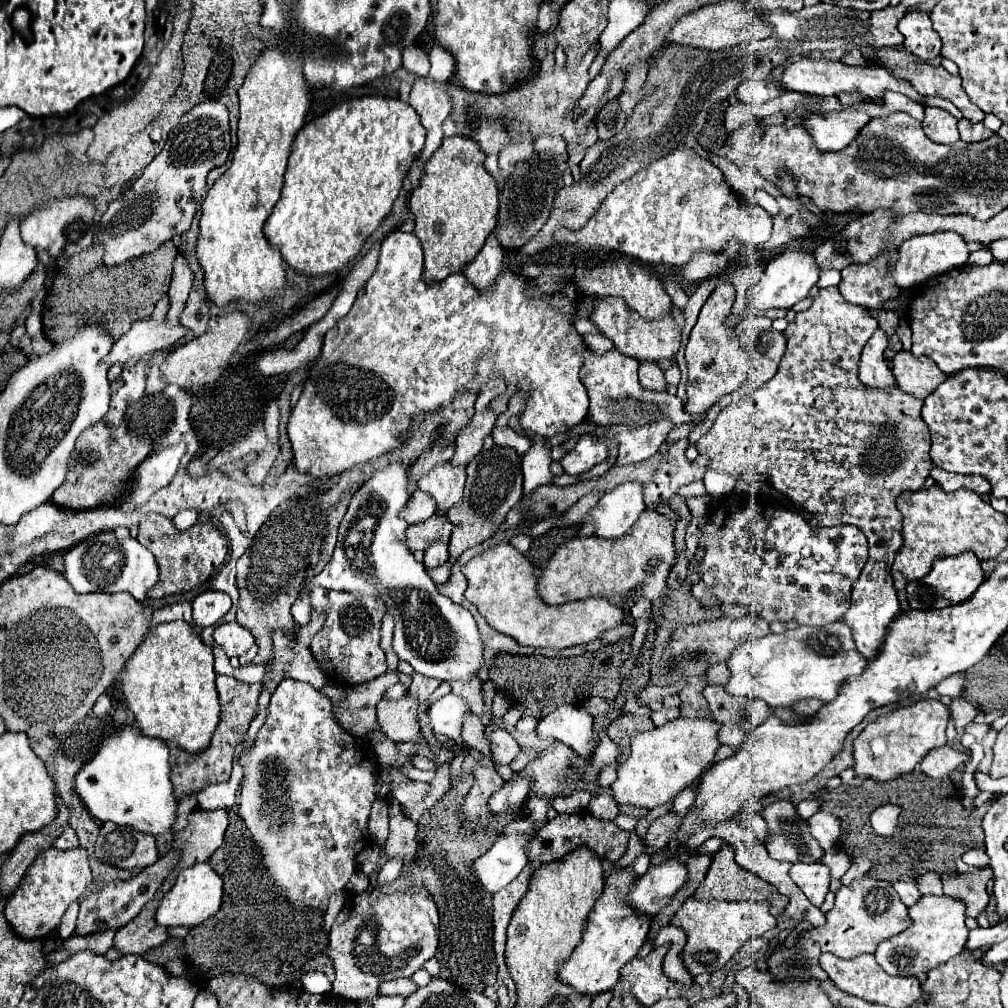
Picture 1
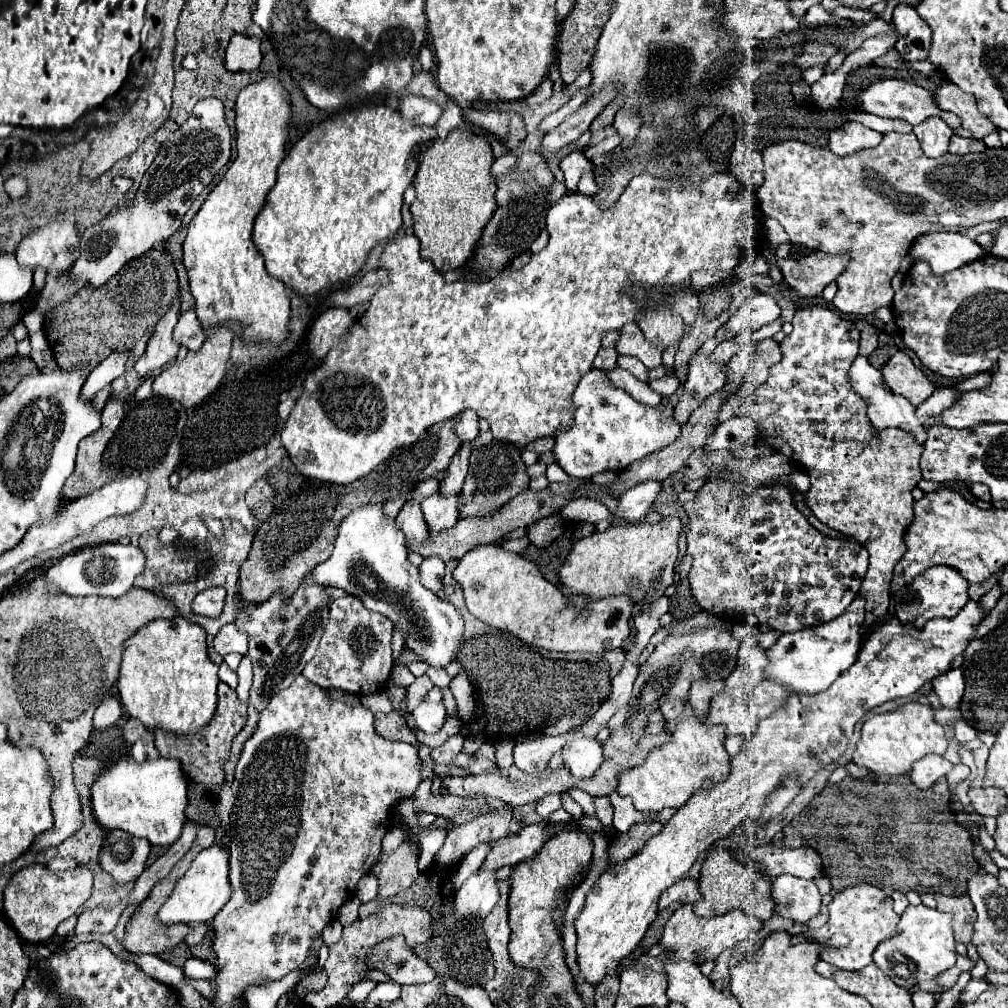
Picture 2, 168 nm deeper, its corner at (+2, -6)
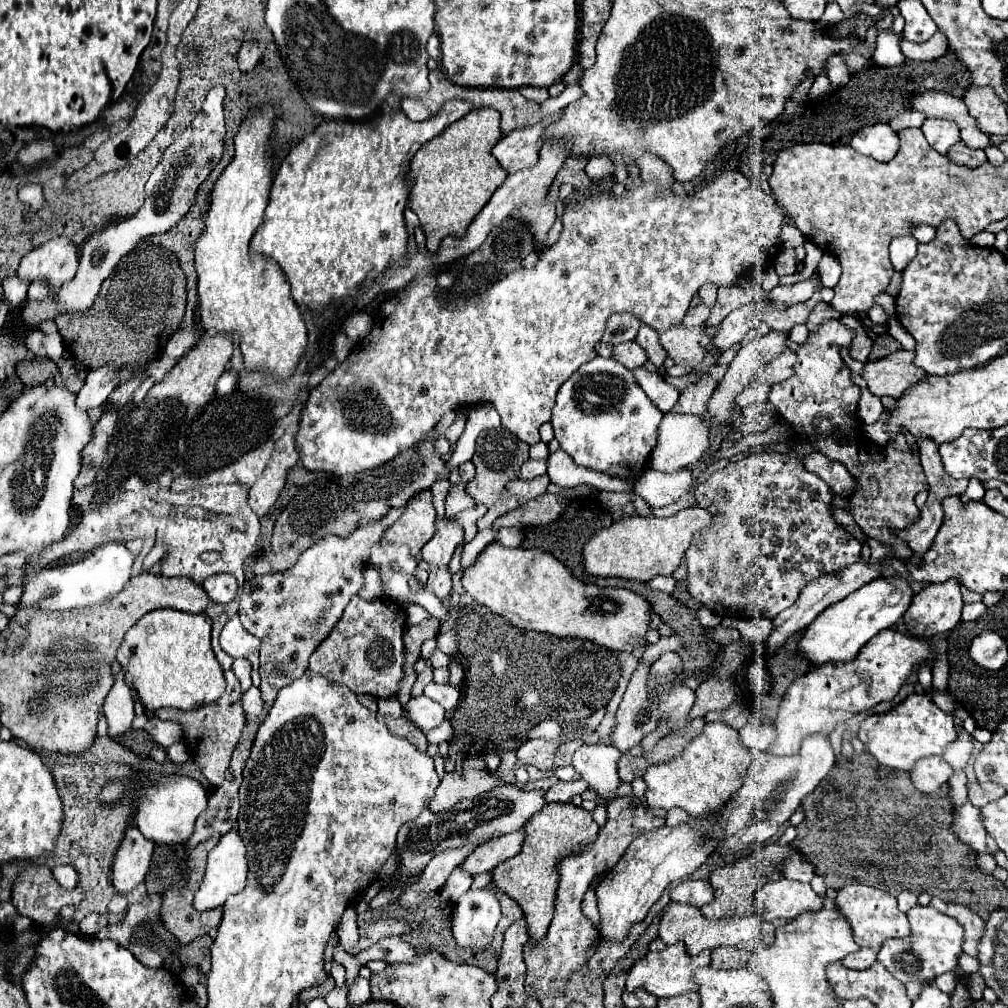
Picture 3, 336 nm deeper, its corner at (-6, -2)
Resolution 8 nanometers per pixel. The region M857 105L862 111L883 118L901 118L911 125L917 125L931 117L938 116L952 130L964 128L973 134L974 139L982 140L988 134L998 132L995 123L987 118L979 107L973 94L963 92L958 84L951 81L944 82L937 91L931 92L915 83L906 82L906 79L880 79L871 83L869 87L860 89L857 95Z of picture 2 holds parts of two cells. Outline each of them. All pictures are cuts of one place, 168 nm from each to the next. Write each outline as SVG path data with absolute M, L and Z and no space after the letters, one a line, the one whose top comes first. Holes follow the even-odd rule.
M880 79L871 83L869 87L861 88L857 95L857 105L868 114L883 118L901 118L901 120L907 121L911 125L917 125L931 117L938 116L952 130L962 126L959 116L952 114L952 112L943 111L937 106L934 100L934 92L915 85L915 83L906 82L906 79Z
M951 81L944 82L937 91L934 91L934 100L941 110L959 116L962 128L969 130L974 139L982 140L988 134L998 132L995 123L977 107L975 96L963 92L958 84L953 84Z

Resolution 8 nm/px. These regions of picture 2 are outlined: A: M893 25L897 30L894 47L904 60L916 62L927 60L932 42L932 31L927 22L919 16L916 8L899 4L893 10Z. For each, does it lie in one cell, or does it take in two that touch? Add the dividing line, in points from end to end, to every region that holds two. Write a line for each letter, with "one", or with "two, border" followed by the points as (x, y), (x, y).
A: one

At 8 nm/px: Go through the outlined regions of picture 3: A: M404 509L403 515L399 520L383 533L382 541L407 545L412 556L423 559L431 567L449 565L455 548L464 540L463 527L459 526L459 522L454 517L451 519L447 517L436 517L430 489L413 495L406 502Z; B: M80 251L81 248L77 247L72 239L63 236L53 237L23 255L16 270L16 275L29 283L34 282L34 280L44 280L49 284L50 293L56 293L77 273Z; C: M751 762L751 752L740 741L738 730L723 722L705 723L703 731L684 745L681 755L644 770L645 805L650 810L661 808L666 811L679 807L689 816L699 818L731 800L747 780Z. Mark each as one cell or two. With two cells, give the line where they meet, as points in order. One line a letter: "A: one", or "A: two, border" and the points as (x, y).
A: two, border (436, 517), (433, 522), (434, 531), (432, 536), (420, 549), (419, 557)
B: one
C: one

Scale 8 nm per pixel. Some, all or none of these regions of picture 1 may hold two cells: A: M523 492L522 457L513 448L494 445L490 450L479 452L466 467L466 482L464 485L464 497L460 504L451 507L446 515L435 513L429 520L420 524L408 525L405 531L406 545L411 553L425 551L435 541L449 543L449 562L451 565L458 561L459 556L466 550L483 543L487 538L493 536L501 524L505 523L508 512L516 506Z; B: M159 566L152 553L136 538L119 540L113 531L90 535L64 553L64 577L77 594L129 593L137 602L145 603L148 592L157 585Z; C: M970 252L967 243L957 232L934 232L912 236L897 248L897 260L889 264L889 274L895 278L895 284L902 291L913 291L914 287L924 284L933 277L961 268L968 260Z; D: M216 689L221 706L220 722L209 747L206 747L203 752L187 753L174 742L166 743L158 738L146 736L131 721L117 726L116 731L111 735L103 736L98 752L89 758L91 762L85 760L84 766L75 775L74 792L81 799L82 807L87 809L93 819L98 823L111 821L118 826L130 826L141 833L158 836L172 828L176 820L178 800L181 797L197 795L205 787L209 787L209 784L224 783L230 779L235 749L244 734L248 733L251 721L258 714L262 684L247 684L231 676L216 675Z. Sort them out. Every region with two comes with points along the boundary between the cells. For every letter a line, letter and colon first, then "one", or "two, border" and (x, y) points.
A: two, border (446, 515), (446, 518), (453, 526), (449, 542)
B: one
C: one
D: two, border (167, 743), (166, 746), (169, 750), (169, 780), (172, 785), (172, 794), (177, 801)

